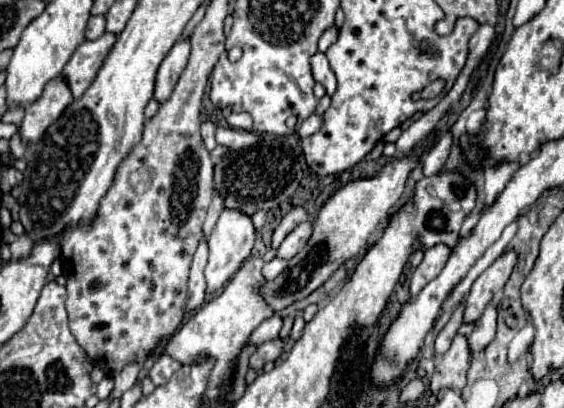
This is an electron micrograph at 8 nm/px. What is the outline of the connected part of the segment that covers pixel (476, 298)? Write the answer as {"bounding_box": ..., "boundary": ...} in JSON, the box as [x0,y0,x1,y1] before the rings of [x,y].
{"bounding_box":[464,251,516,323],"boundary":[[[508,251],[500,255],[472,285],[470,295],[466,297],[466,309],[464,309],[464,323],[474,323],[480,319],[484,307],[492,301],[492,297],[506,285],[512,267],[516,265],[516,253]]]}

